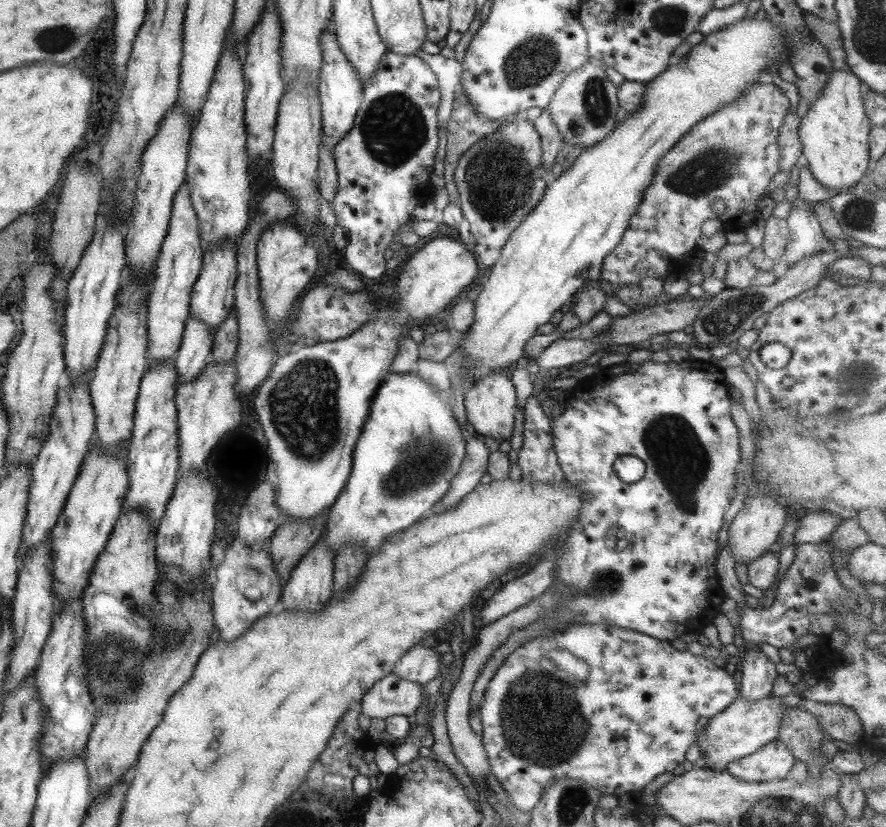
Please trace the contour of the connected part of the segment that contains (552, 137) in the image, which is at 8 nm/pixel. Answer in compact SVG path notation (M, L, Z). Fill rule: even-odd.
M545 110L542 111L538 118L532 120L532 126L540 137L541 166L550 178L551 166L553 166L557 152L562 150L563 142L560 132L557 132L555 124L549 119L549 114Z

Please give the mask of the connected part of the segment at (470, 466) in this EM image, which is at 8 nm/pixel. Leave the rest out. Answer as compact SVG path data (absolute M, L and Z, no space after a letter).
M481 434L469 436L465 443L465 456L459 471L447 489L447 493L439 499L439 503L431 507L427 515L439 514L453 508L459 498L469 494L479 482L479 478L486 473L487 461L490 452L483 442Z

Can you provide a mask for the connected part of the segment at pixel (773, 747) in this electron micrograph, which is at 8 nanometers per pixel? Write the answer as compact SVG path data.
M775 739L749 756L733 759L727 763L726 771L743 782L767 782L786 778L793 764L795 759L785 743Z

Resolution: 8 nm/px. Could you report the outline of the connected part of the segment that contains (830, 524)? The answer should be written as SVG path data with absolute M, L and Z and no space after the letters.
M825 510L801 513L797 530L793 534L793 542L798 544L817 544L828 538L831 530L840 523L838 515Z

